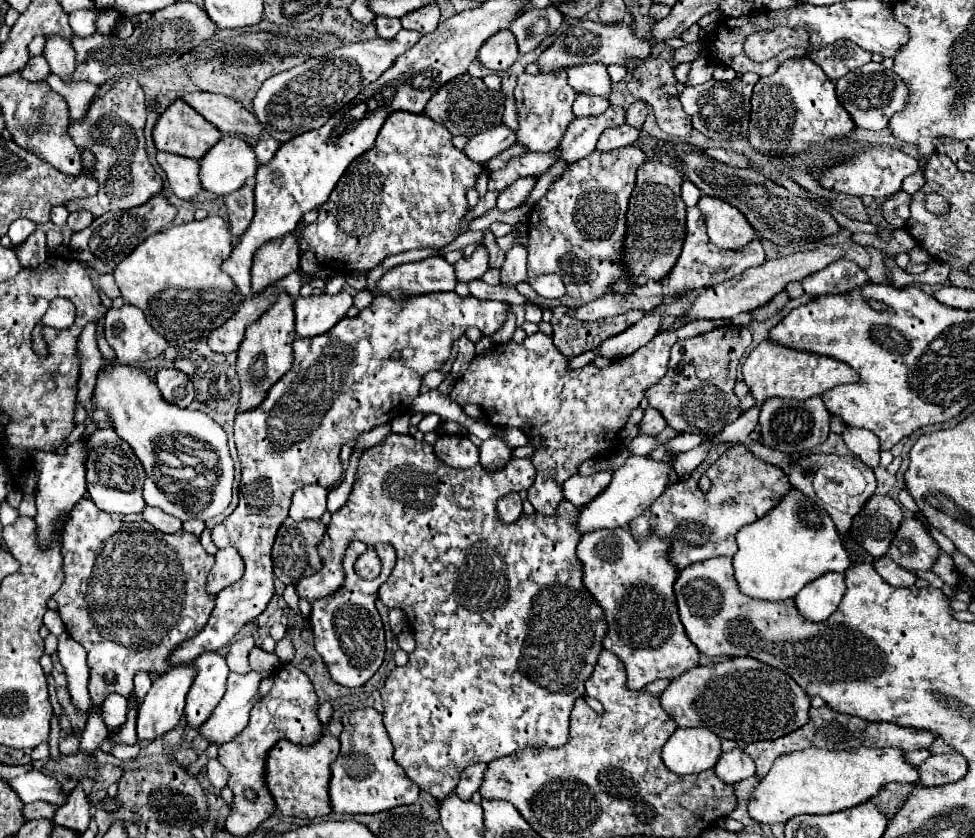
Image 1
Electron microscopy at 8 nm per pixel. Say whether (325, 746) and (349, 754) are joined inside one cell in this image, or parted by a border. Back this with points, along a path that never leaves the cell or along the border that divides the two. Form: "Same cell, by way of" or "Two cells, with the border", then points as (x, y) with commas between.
Two cells, with the border (331, 812), (328, 795), (331, 777), (330, 767), (336, 760), (336, 757), (338, 757), (341, 749), (339, 738)

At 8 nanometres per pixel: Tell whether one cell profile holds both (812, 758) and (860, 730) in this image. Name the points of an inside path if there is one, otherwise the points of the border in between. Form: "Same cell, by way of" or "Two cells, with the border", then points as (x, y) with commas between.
Two cells, with the border (773, 764), (778, 757), (809, 748), (829, 749), (830, 751), (845, 751), (857, 749), (858, 747), (896, 748)

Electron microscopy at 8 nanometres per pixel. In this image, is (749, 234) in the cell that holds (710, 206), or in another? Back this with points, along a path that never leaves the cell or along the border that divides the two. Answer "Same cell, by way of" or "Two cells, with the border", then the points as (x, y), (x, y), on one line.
Same cell, by way of (735, 228)

